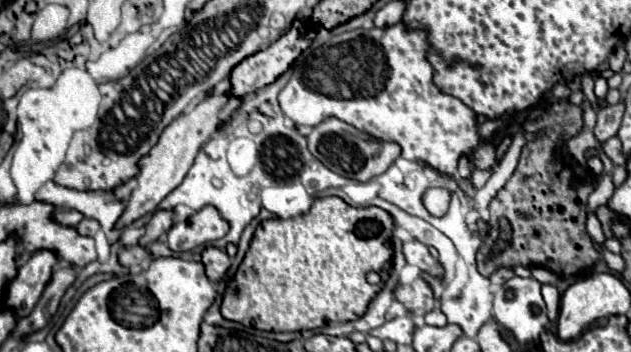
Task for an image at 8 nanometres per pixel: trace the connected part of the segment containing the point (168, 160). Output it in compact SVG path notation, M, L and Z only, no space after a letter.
M219 94L219 96L207 96L203 102L199 102L189 114L183 114L179 118L175 118L161 134L159 142L149 150L149 156L141 158L139 172L137 172L137 188L129 194L127 202L125 202L125 210L121 214L121 218L115 222L115 228L125 228L129 224L133 224L135 220L139 220L141 216L157 210L159 202L181 184L181 180L185 178L187 170L191 168L199 148L211 138L211 134L217 130L219 126L219 118L217 114L221 112L221 108L229 102L229 94Z

